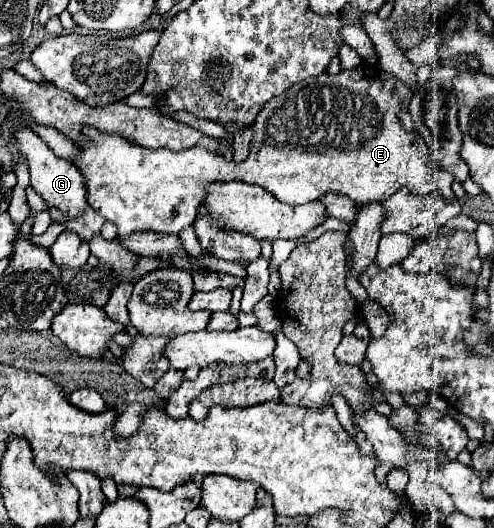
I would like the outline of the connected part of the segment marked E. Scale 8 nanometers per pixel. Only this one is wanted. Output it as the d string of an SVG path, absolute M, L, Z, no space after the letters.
M359 66L353 70L341 70L337 76L321 74L317 78L307 78L285 90L285 94L273 98L255 120L253 148L245 162L227 162L223 156L213 154L205 148L189 148L173 152L167 148L149 150L127 142L121 136L101 134L97 130L85 130L89 144L81 146L81 154L73 160L85 176L89 190L89 206L105 220L117 226L121 238L133 232L159 232L159 234L179 234L183 228L195 222L197 204L205 194L209 182L233 182L243 180L247 184L259 184L269 190L279 202L285 204L305 204L313 202L327 192L345 194L353 202L381 202L393 196L399 188L407 188L411 194L429 196L435 190L433 162L429 158L429 148L423 136L413 130L407 132L401 126L399 112L407 98L411 98L411 88L397 80L393 74L375 68Z

